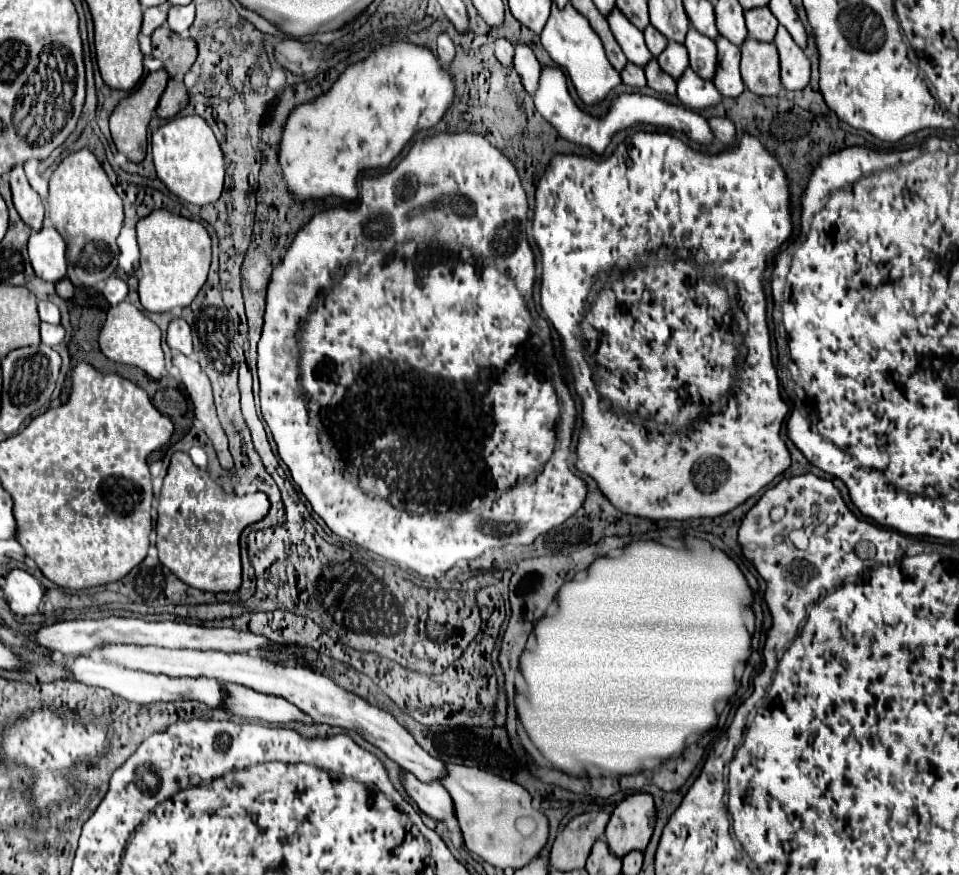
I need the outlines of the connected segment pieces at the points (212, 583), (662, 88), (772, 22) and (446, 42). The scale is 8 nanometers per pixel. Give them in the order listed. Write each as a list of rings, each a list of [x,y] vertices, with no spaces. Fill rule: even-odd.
[[[183,451],[173,453],[167,469],[159,507],[157,507],[157,549],[159,561],[169,567],[183,583],[201,591],[237,591],[241,585],[239,535],[241,531],[261,521],[269,513],[269,499],[265,493],[235,495],[225,493],[207,471],[193,465]]]
[[[657,57],[651,59],[651,63],[647,63],[645,67],[645,77],[647,77],[647,85],[651,89],[655,89],[657,93],[669,93],[673,95],[675,93],[675,79],[671,79],[671,75],[667,75],[659,63],[657,63]]]
[[[769,7],[747,9],[745,11],[745,23],[747,23],[747,31],[749,31],[751,39],[767,41],[767,43],[773,41],[777,25],[779,25],[775,15],[769,11]]]
[[[439,33],[437,37],[437,53],[439,53],[439,59],[441,63],[447,67],[455,55],[455,45],[451,41],[451,37],[447,33]]]

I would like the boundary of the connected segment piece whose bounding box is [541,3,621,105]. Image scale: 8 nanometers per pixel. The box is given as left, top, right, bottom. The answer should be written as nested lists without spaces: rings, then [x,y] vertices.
[[[555,3],[551,5],[549,21],[541,31],[541,43],[547,49],[547,53],[551,55],[551,59],[563,71],[567,71],[567,75],[571,77],[571,81],[577,89],[577,95],[581,97],[583,103],[593,105],[593,103],[605,99],[605,95],[621,83],[619,71],[615,71],[615,67],[611,67],[611,63],[607,63],[603,45],[599,43],[599,35],[595,35],[595,31],[591,31],[591,25],[587,23],[587,19],[583,19],[583,15],[579,15],[575,11],[575,7],[571,7],[571,3],[567,3],[567,7],[563,7],[563,11],[559,11],[559,7],[555,7]]]

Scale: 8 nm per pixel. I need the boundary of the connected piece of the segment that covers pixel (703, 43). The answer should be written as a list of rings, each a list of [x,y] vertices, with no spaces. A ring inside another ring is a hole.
[[[691,27],[687,31],[685,47],[689,51],[689,67],[701,77],[701,79],[713,79],[715,75],[715,65],[717,65],[717,49],[715,41],[701,35]]]

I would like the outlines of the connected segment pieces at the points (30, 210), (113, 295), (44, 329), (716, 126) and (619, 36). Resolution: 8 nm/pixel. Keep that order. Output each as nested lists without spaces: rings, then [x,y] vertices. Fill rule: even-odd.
[[[15,165],[11,169],[11,193],[13,193],[13,205],[17,209],[17,213],[21,215],[21,219],[33,229],[39,231],[41,223],[43,223],[43,203],[39,199],[39,195],[31,189],[25,171],[21,165]]]
[[[109,279],[107,281],[107,289],[105,289],[105,299],[111,305],[121,303],[127,297],[127,283],[121,279]]]
[[[41,323],[41,341],[45,345],[59,345],[63,341],[63,335],[65,335],[65,329],[61,325],[51,325],[51,323]]]
[[[711,117],[711,119],[707,119],[707,123],[709,123],[715,139],[721,141],[723,145],[729,145],[735,139],[735,125],[729,119],[725,119],[725,117]]]
[[[619,7],[611,9],[611,15],[607,15],[607,21],[625,57],[631,63],[643,67],[651,59],[651,53],[643,41],[643,33],[623,15],[623,11],[619,11]]]

